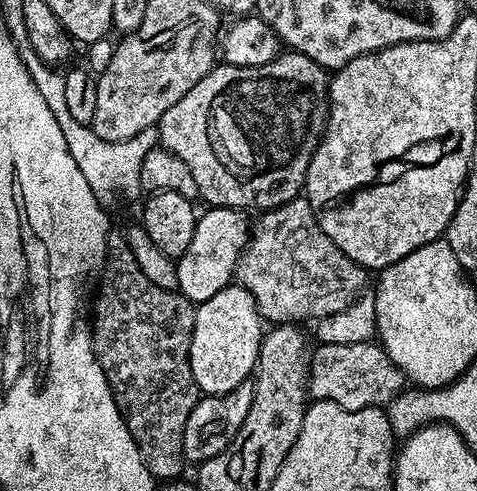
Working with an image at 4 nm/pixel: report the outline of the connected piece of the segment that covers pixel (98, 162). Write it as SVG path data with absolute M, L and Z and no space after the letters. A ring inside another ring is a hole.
M30 44L20 45L19 54L23 57L33 84L37 84L37 92L45 96L49 112L57 116L65 144L69 144L69 152L73 152L73 160L77 160L77 168L81 168L81 176L85 176L93 196L97 196L104 207L111 208L114 202L119 202L122 198L135 198L141 194L141 160L145 160L150 150L156 149L158 129L150 126L145 128L145 132L137 132L137 136L120 142L101 140L101 136L97 136L97 132L93 132L90 126L77 124L77 120L69 113L69 107L65 105L65 73L55 71L58 69L50 62L42 62Z

